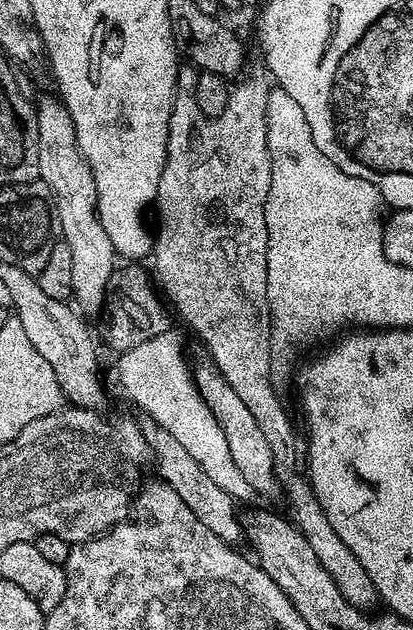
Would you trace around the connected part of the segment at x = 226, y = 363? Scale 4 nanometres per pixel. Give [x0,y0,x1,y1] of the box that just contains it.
[153,65,381,612]

